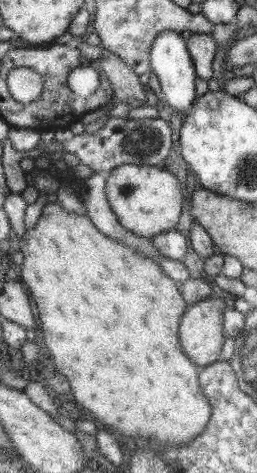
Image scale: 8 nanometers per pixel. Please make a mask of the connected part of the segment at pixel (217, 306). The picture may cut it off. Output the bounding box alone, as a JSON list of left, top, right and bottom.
[180,297,224,369]

